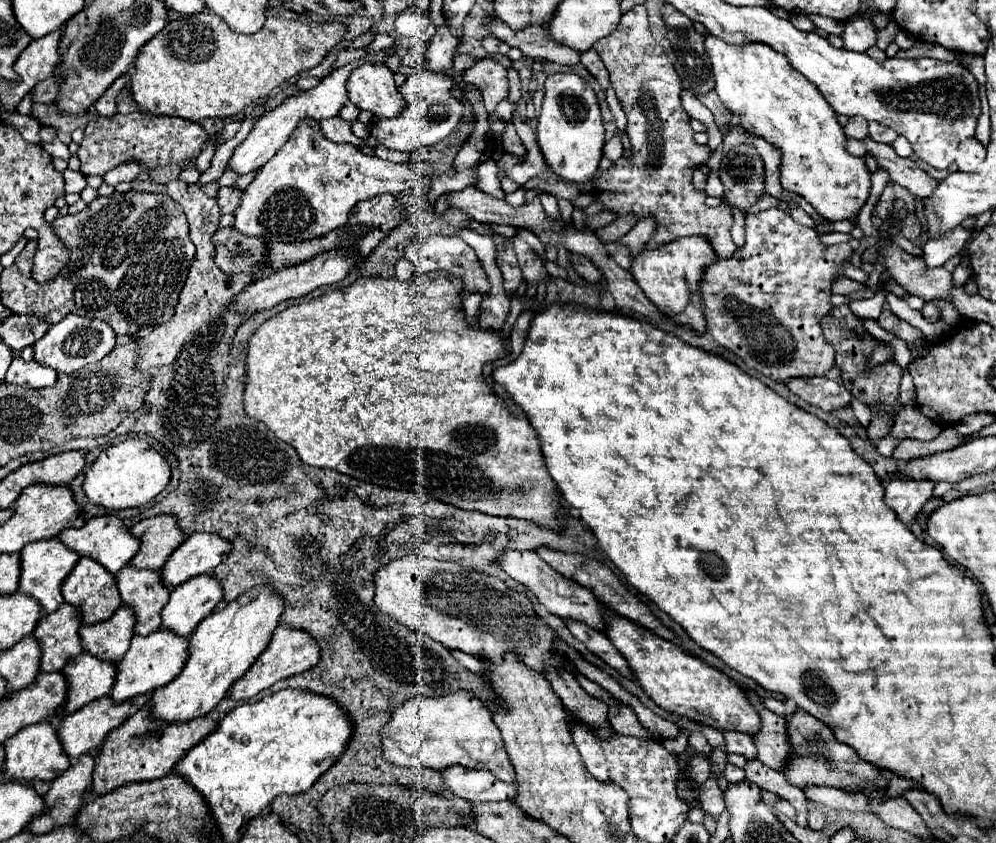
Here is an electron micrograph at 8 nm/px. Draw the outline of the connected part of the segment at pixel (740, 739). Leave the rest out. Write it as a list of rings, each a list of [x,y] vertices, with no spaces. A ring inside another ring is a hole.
[[[723,730],[723,738],[725,738],[725,748],[727,752],[737,752],[747,756],[749,760],[755,758],[755,744],[751,740],[749,734],[745,732],[737,732],[737,730]]]

